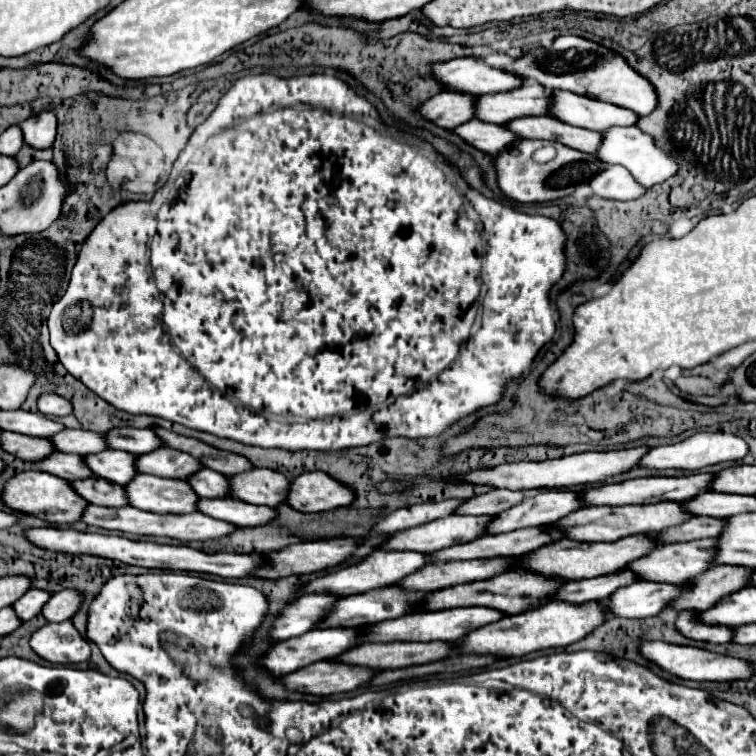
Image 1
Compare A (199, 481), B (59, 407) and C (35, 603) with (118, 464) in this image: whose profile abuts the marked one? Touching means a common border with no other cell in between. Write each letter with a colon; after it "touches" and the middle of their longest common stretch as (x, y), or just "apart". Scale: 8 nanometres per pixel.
A: apart
B: apart
C: apart

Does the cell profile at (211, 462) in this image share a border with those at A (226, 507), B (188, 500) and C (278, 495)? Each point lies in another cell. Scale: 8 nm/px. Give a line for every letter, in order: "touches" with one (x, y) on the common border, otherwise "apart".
A: apart
B: apart
C: touches (239, 472)

